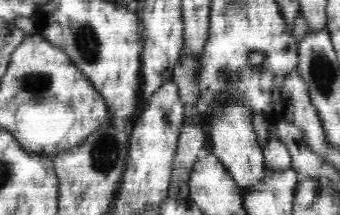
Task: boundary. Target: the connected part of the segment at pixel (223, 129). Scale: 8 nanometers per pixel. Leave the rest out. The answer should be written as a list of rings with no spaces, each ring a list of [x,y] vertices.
[[[224,103],[219,107],[220,109],[214,111],[214,117],[211,117],[210,127],[208,127],[210,144],[207,148],[226,166],[228,174],[236,184],[245,190],[245,193],[252,193],[253,188],[267,173],[263,147],[257,142],[256,133],[252,127],[254,113],[235,103]]]

